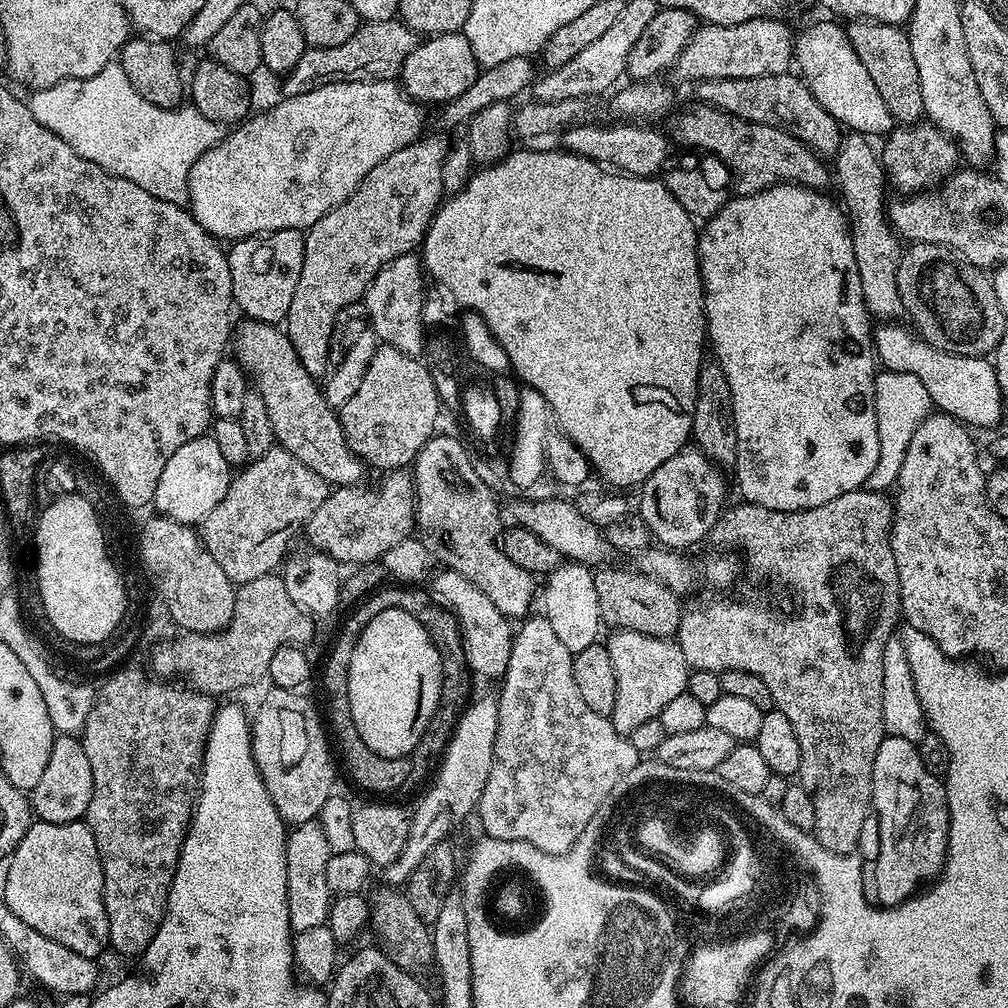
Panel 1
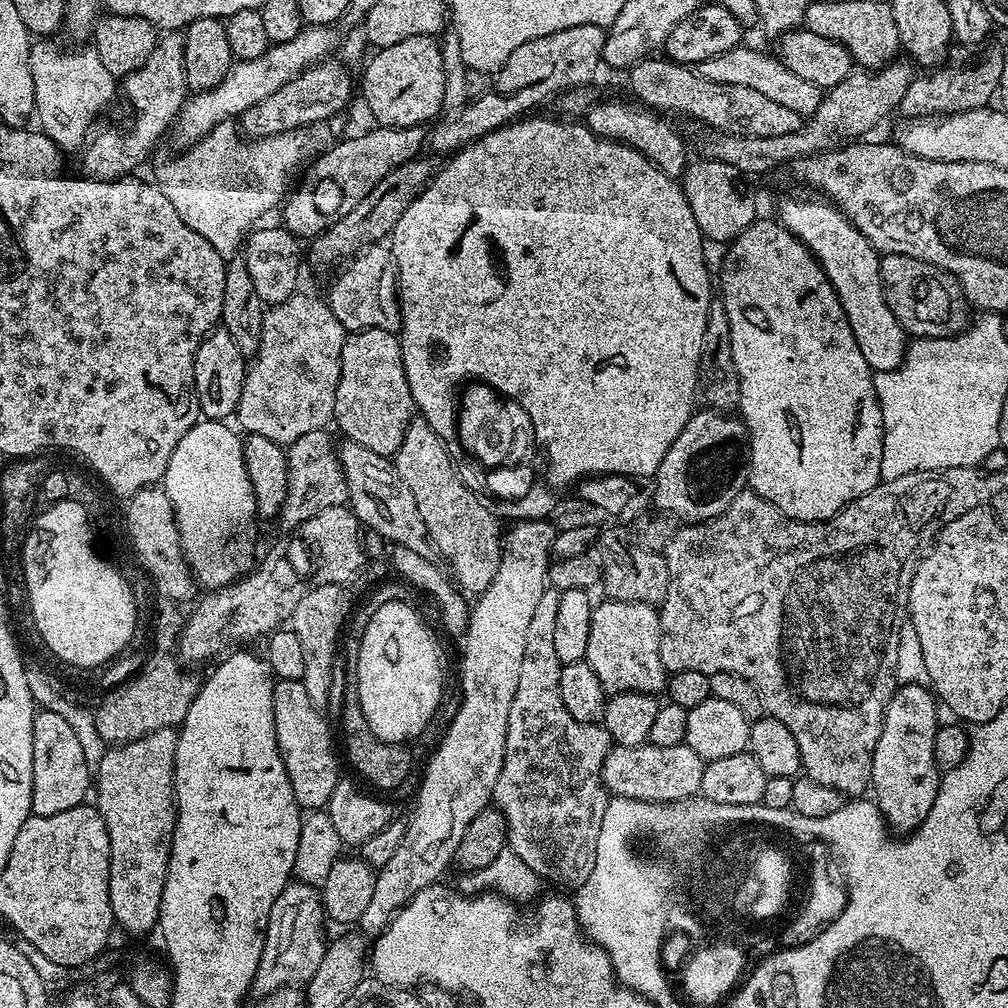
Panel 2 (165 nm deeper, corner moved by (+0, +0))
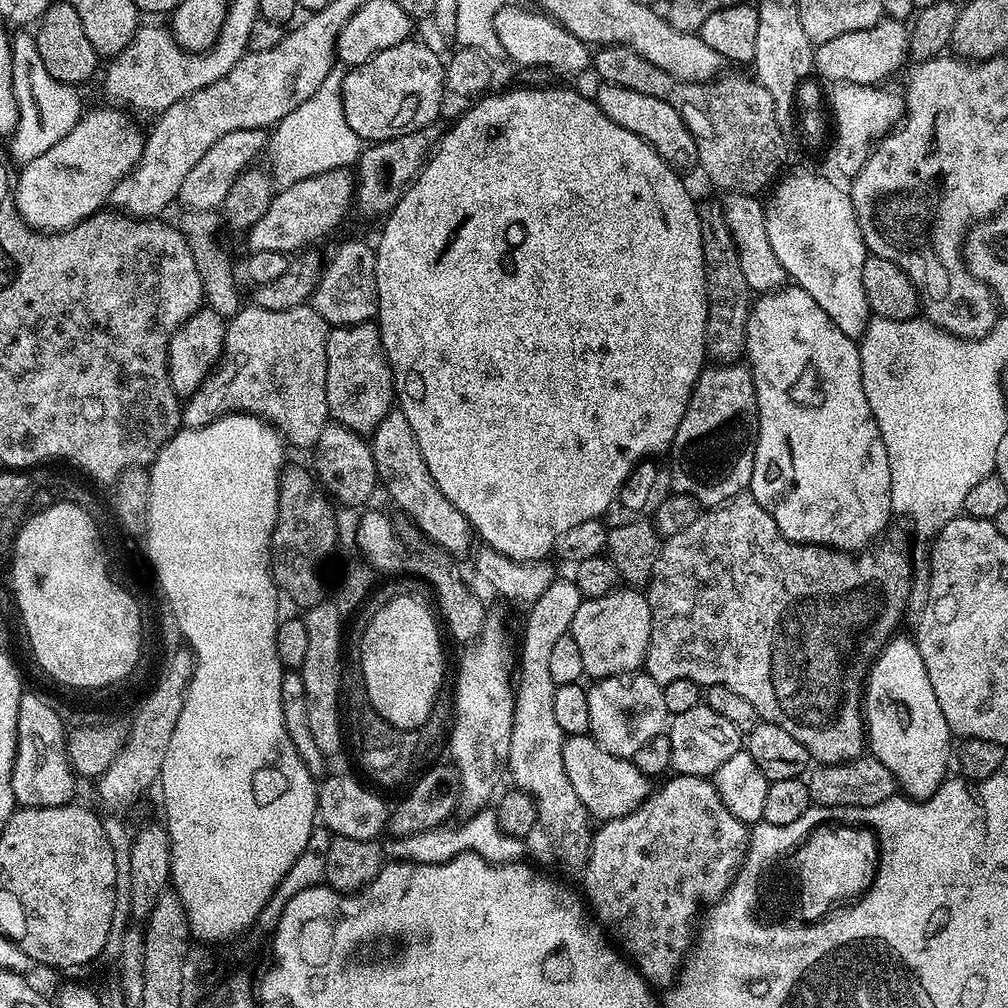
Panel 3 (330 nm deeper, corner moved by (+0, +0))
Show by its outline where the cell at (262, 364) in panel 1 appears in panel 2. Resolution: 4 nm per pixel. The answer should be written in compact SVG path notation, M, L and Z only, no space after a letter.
M345 439L338 448L340 465L344 476L348 480L348 504L357 520L367 531L377 532L380 539L389 545L401 544L406 550L414 550L414 554L422 554L431 557L434 549L431 540L428 539L426 526L422 522L422 514L418 514L418 502L414 502L414 494L410 494L410 486L402 482L402 478L396 472L395 463L389 457L382 454L374 454L374 450L366 450L366 446L358 446L358 442Z

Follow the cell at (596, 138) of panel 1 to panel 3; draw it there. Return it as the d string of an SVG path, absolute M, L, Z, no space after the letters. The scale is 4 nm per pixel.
M601 83L599 87L594 99L610 122L618 122L618 126L622 126L622 130L630 130L630 134L638 134L638 138L650 145L662 162L677 172L684 174L687 168L697 167L698 146L694 134L690 134L682 114L678 114L670 102L662 98L650 98L650 94L638 94L638 90L626 90L626 86Z

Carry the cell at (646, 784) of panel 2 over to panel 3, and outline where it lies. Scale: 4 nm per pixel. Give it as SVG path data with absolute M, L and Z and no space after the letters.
M591 735L567 737L562 746L562 762L566 766L566 778L574 786L574 794L586 806L589 817L603 822L635 810L648 797L650 791L649 777L643 776L631 759L621 758L602 750Z

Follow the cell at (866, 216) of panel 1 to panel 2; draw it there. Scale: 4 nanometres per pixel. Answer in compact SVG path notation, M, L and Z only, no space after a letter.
M741 46L734 50L726 50L726 54L714 54L714 58L706 58L706 62L695 65L697 76L710 82L718 82L726 86L746 86L750 90L758 90L758 94L770 98L770 102L778 102L778 106L787 106L801 118L813 115L821 102L822 89L814 86L814 82L806 82L806 78L798 78L775 56L767 56L756 48Z

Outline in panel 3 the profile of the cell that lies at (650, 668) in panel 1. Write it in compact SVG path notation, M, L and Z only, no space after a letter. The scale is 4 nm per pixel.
M621 586L602 598L581 599L570 635L582 654L584 676L597 681L623 672L641 671L648 653L651 625L647 595L635 587Z

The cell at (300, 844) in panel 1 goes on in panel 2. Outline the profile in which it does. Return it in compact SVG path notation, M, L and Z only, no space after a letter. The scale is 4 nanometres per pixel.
M299 882L287 884L282 890L282 894L278 894L278 898L274 898L274 906L270 906L270 918L268 919L264 945L262 946L262 958L258 962L258 970L252 980L252 992L257 997L268 996L279 988L303 985L310 979L314 974L314 970L318 970L318 966L324 957L326 947L324 924L326 925L324 903L320 901L319 891L310 884L301 884Z

